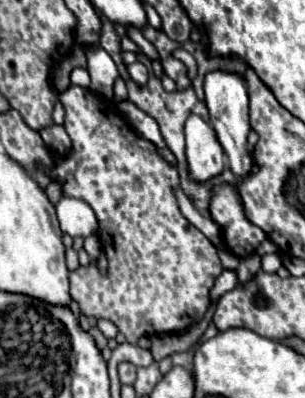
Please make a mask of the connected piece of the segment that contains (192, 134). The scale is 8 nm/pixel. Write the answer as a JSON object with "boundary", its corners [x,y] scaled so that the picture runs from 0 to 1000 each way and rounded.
{"boundary":[[[620,294],[607,309],[620,440],[639,455],[679,455],[738,420],[738,379],[711,354],[711,334],[666,294]]]}

